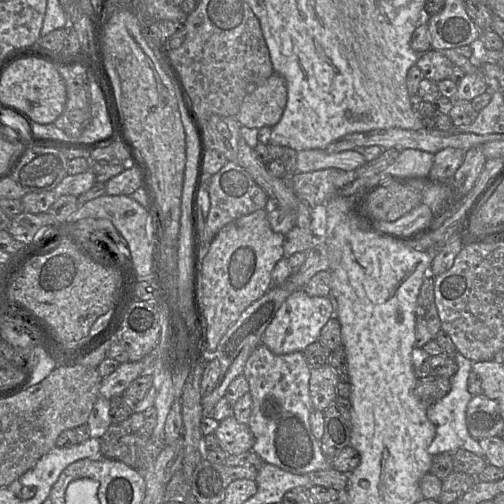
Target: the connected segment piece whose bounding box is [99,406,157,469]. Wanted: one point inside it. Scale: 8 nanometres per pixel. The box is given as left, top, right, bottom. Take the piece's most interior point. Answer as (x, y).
(124, 441)

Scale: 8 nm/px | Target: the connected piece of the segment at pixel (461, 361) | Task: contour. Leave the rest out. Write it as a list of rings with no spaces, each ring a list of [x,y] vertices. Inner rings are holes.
[[[457,352],[454,359],[458,365],[458,370],[450,378],[451,390],[446,396],[427,409],[427,417],[436,427],[435,437],[429,445],[428,451],[434,456],[444,452],[455,452],[458,449],[465,449],[484,457],[484,452],[479,441],[469,434],[466,425],[466,409],[473,397],[468,391],[467,381],[473,362],[459,352]]]

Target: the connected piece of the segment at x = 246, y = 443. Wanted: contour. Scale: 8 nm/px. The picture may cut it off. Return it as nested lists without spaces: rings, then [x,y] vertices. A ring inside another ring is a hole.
[[[233,416],[220,421],[213,435],[219,442],[219,448],[228,455],[250,451],[255,441],[247,424],[239,423]]]

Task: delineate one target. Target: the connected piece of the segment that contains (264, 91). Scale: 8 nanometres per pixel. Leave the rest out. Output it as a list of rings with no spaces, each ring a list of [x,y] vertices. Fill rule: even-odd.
[[[274,72],[265,82],[243,100],[235,117],[241,126],[262,128],[275,126],[280,120],[288,94],[285,79]]]

